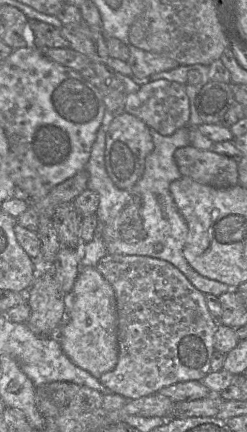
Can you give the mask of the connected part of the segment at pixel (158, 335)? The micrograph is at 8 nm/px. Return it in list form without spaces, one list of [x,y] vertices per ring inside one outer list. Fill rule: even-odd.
[[[106,254],[96,266],[114,289],[117,305],[119,356],[116,366],[101,375],[100,382],[128,400],[155,394],[179,382],[202,379],[210,371],[219,322],[210,313],[206,296],[168,261],[139,255]]]

